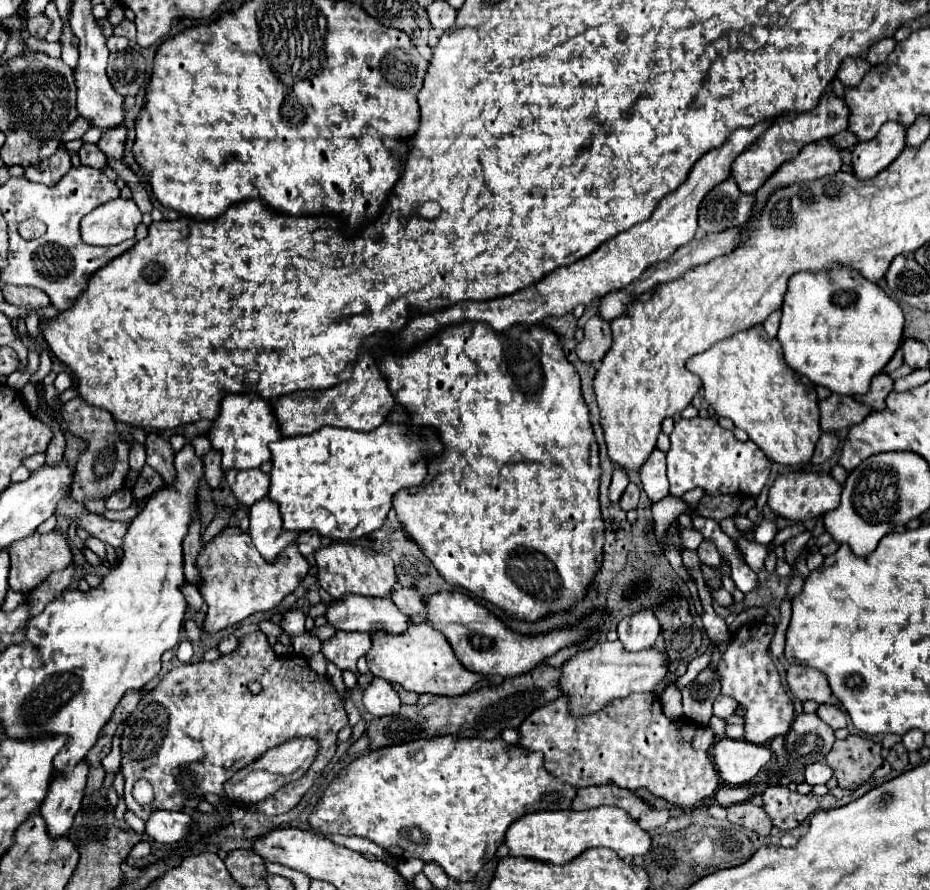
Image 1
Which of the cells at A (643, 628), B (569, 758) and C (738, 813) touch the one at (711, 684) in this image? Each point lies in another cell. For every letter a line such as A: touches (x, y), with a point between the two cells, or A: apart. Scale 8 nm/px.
A: apart
B: touches (693, 721)
C: apart

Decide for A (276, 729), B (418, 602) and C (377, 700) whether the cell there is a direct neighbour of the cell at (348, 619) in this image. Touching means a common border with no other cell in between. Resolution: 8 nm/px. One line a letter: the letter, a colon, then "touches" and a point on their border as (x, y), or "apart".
A: apart
B: touches (400, 609)
C: apart

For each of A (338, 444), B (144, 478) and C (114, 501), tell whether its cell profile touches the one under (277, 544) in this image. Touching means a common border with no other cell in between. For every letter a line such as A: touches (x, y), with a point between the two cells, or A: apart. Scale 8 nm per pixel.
A: touches (280, 515)
B: apart
C: apart

